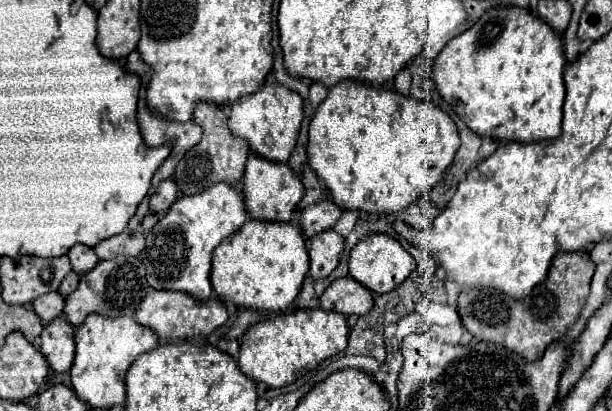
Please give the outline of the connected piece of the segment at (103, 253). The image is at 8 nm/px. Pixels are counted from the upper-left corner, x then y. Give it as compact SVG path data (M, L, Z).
M148 198L142 200L142 204L138 206L136 214L132 216L132 220L128 222L126 230L118 236L112 236L108 240L104 240L102 244L96 246L96 254L100 260L108 260L114 258L118 254L126 254L126 256L138 256L144 248L144 236L140 236L140 224L142 218L148 214Z

